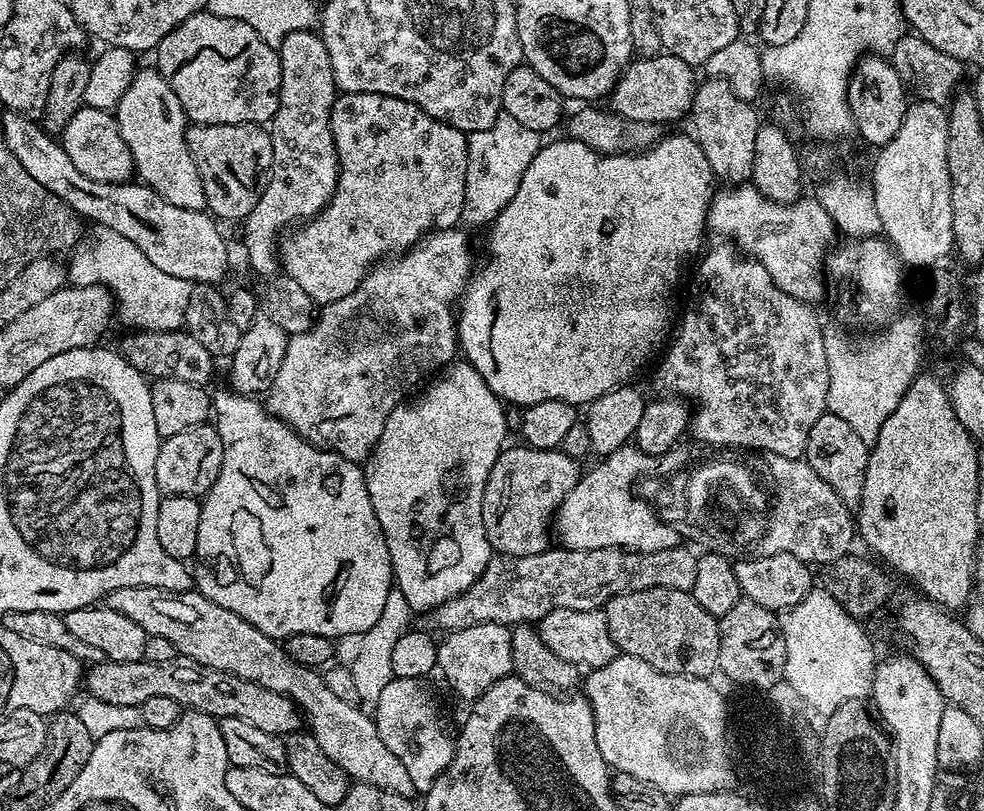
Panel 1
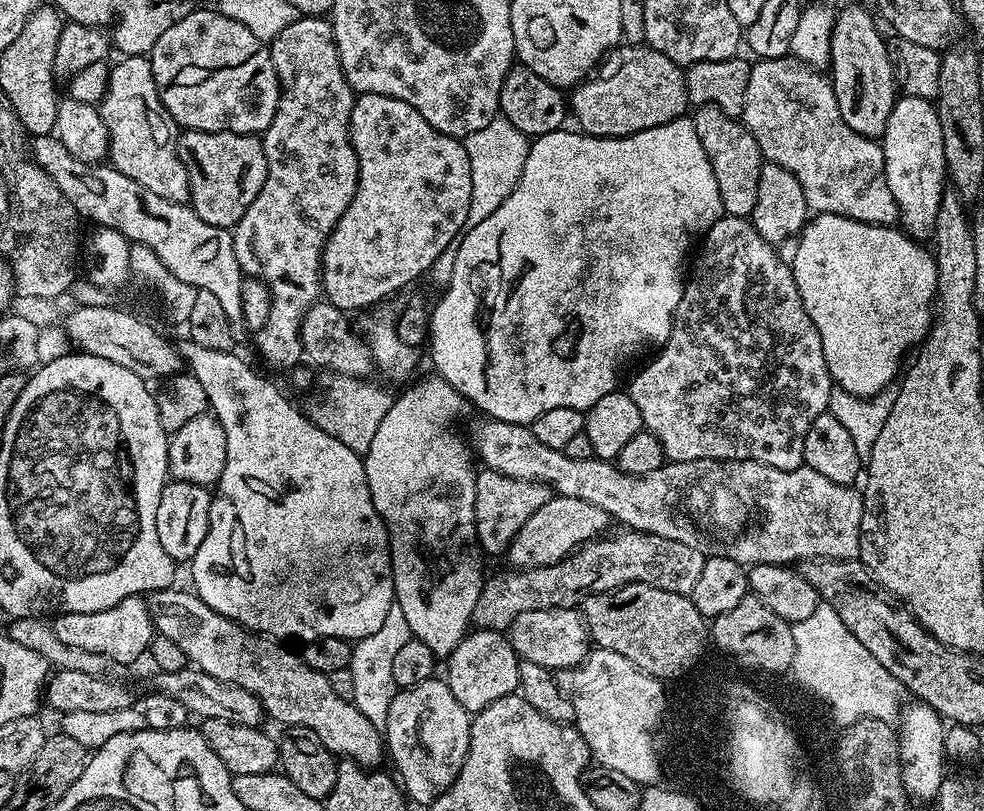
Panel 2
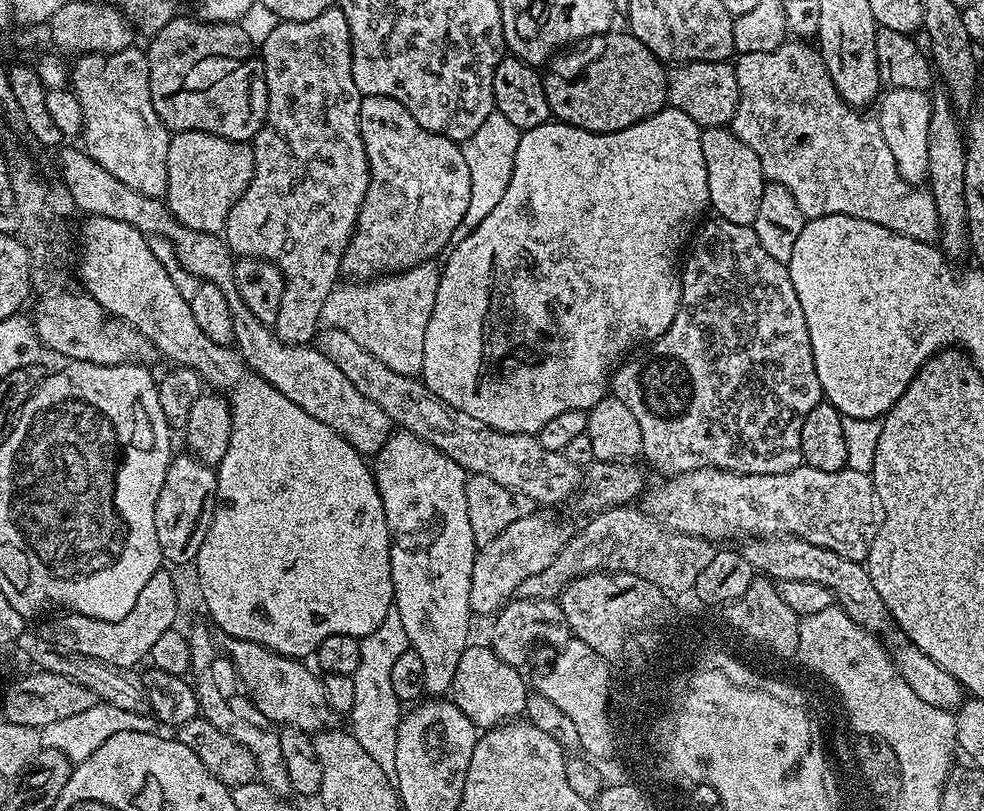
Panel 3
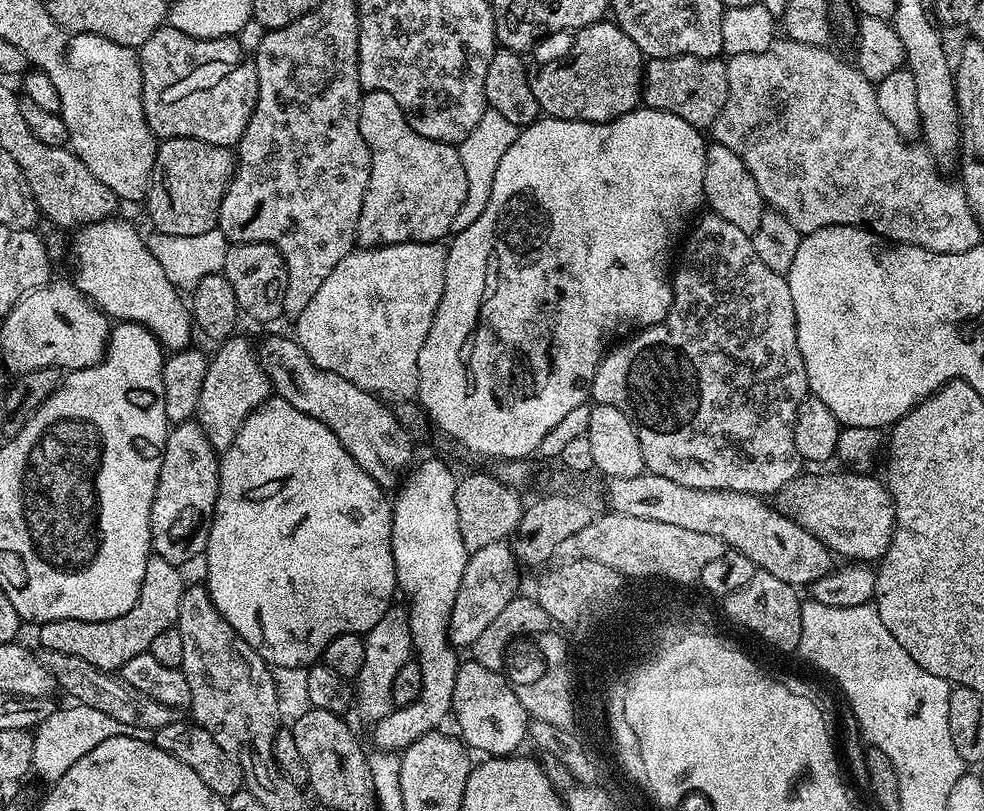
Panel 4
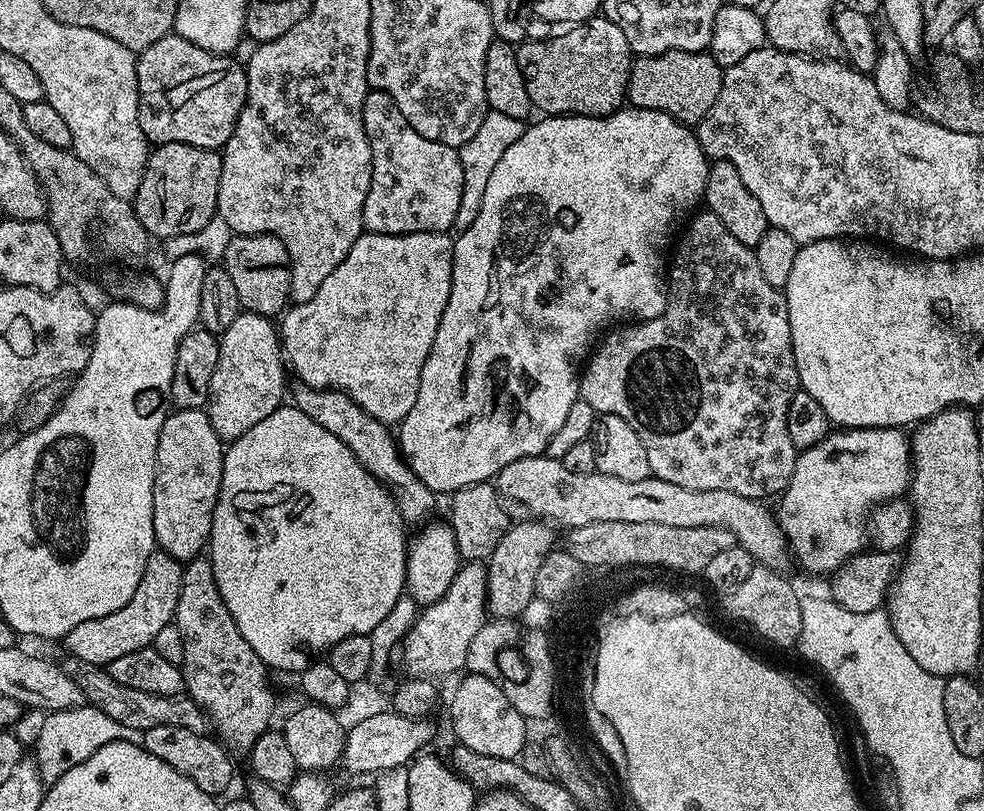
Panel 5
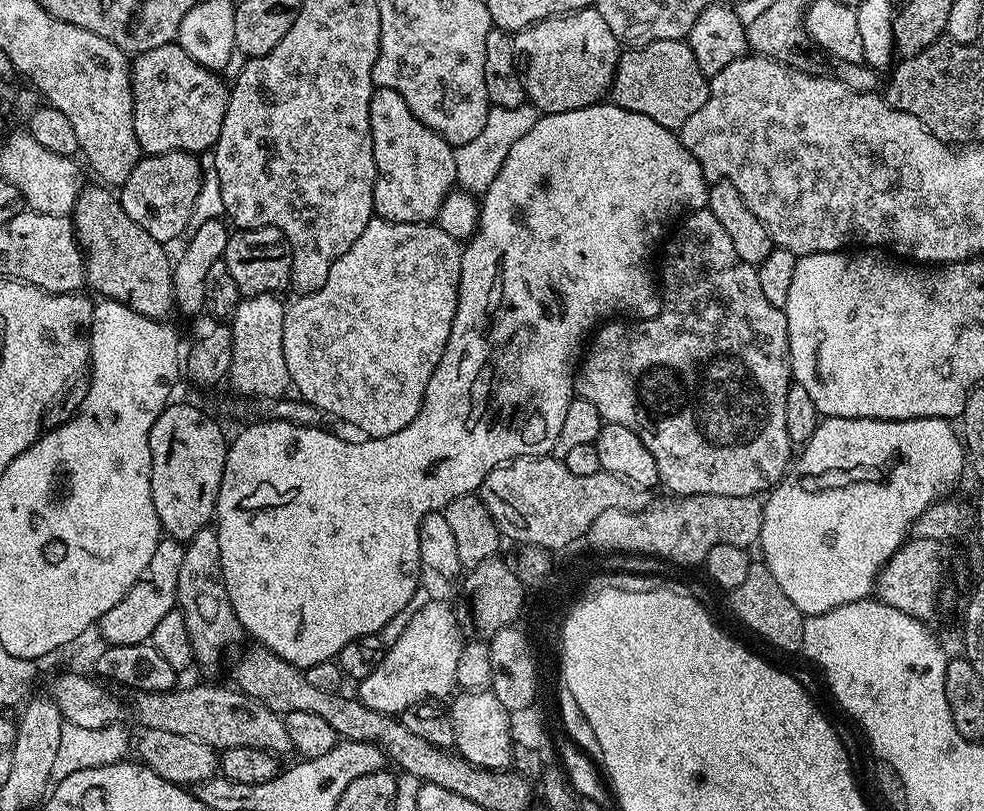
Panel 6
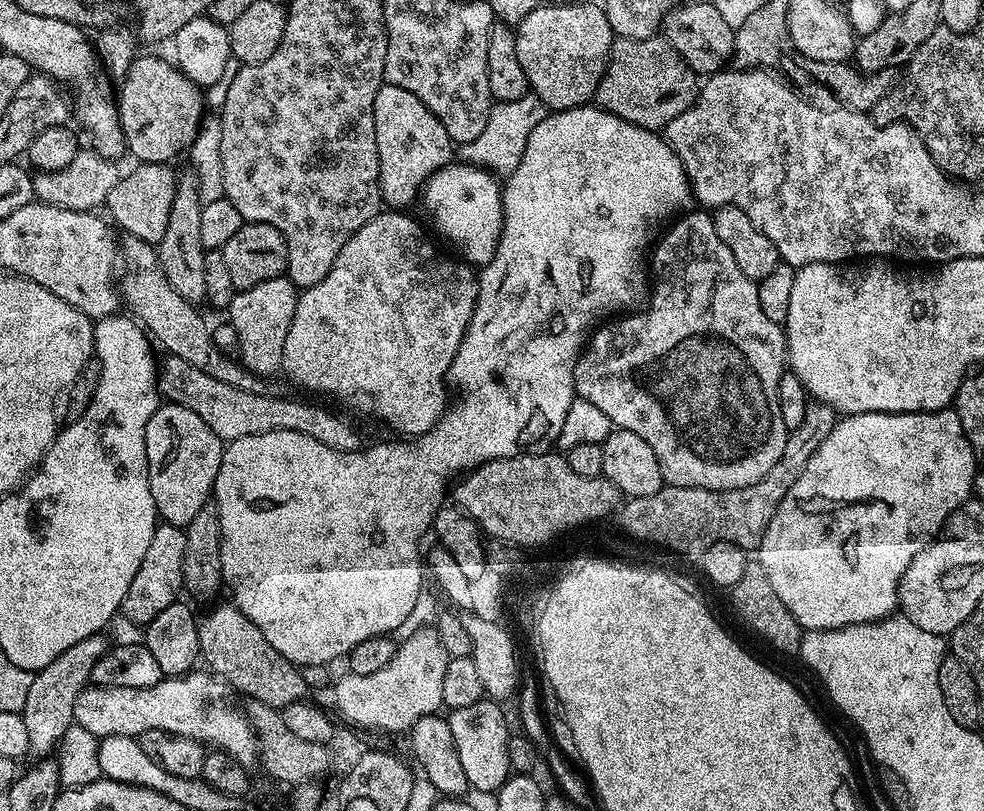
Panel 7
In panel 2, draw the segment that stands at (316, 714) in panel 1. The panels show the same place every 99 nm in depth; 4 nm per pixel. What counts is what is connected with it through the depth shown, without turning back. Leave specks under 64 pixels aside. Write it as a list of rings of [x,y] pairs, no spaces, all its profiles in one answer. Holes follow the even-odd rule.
[[[175,587],[165,588],[163,592],[153,592],[147,597],[150,618],[153,629],[159,635],[171,638],[175,644],[186,654],[189,665],[195,666],[201,672],[210,674],[227,684],[242,686],[242,690],[250,690],[254,698],[264,707],[265,713],[272,716],[280,723],[280,726],[293,728],[294,726],[306,726],[306,730],[314,730],[332,755],[345,760],[352,760],[360,768],[376,770],[381,767],[380,759],[386,756],[386,741],[381,729],[375,728],[368,718],[358,710],[351,700],[338,698],[334,689],[330,687],[328,677],[318,670],[310,670],[306,662],[300,657],[299,651],[285,646],[281,641],[274,640],[270,636],[261,636],[258,632],[252,632],[236,624],[230,618],[218,614],[218,610],[210,610],[202,598],[196,596],[195,591],[176,592]]]

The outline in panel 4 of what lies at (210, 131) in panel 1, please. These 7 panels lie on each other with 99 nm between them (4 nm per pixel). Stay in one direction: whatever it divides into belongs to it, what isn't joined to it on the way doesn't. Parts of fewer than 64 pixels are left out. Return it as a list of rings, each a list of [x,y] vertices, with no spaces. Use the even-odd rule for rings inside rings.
[[[194,138],[161,139],[146,197],[151,227],[162,234],[179,236],[206,234],[206,230],[217,227],[222,198],[235,172],[236,153],[232,148],[214,146]]]

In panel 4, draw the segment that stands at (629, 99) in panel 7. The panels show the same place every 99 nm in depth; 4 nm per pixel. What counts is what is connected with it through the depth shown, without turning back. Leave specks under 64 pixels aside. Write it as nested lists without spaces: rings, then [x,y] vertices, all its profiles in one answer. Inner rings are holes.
[[[671,56],[649,59],[644,66],[643,103],[650,108],[678,114],[678,118],[701,130],[711,129],[718,114],[722,114],[729,90],[728,65],[720,58]]]

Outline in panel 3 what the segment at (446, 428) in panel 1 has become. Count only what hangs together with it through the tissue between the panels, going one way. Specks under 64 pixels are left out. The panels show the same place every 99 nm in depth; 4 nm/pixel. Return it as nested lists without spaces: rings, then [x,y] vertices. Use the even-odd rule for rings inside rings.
[[[396,430],[374,457],[374,475],[386,514],[388,534],[392,537],[390,570],[394,611],[402,618],[409,649],[422,658],[426,673],[425,693],[429,697],[440,698],[452,691],[458,661],[470,643],[468,627],[474,621],[470,606],[470,578],[474,574],[478,546],[474,542],[474,530],[470,530],[470,514],[466,510],[469,473],[458,466],[458,462],[430,446],[430,442],[412,432]]]

